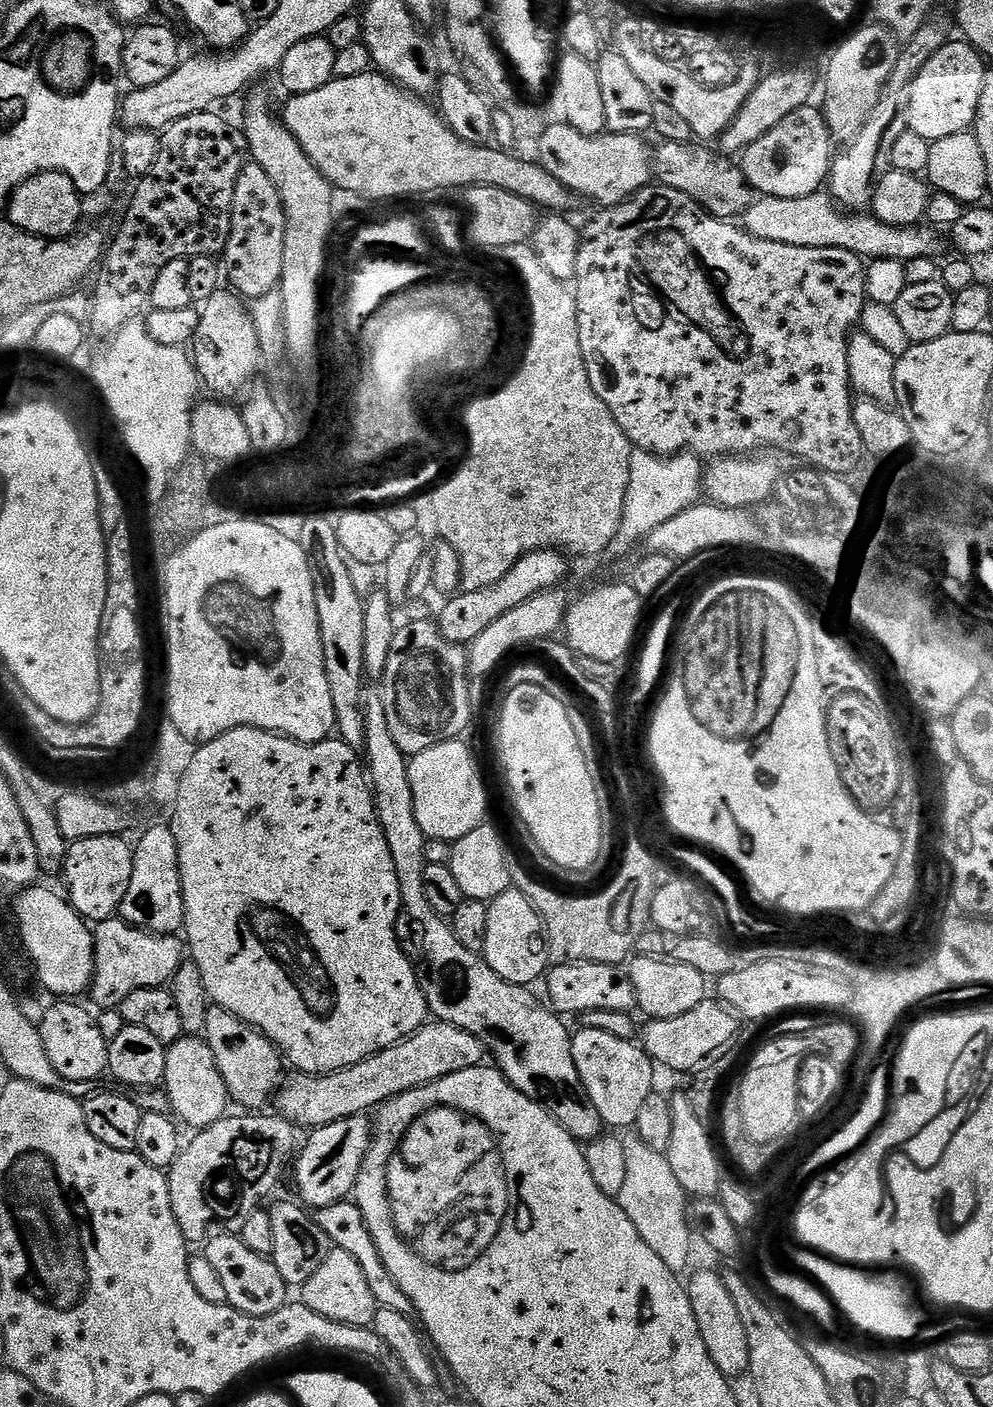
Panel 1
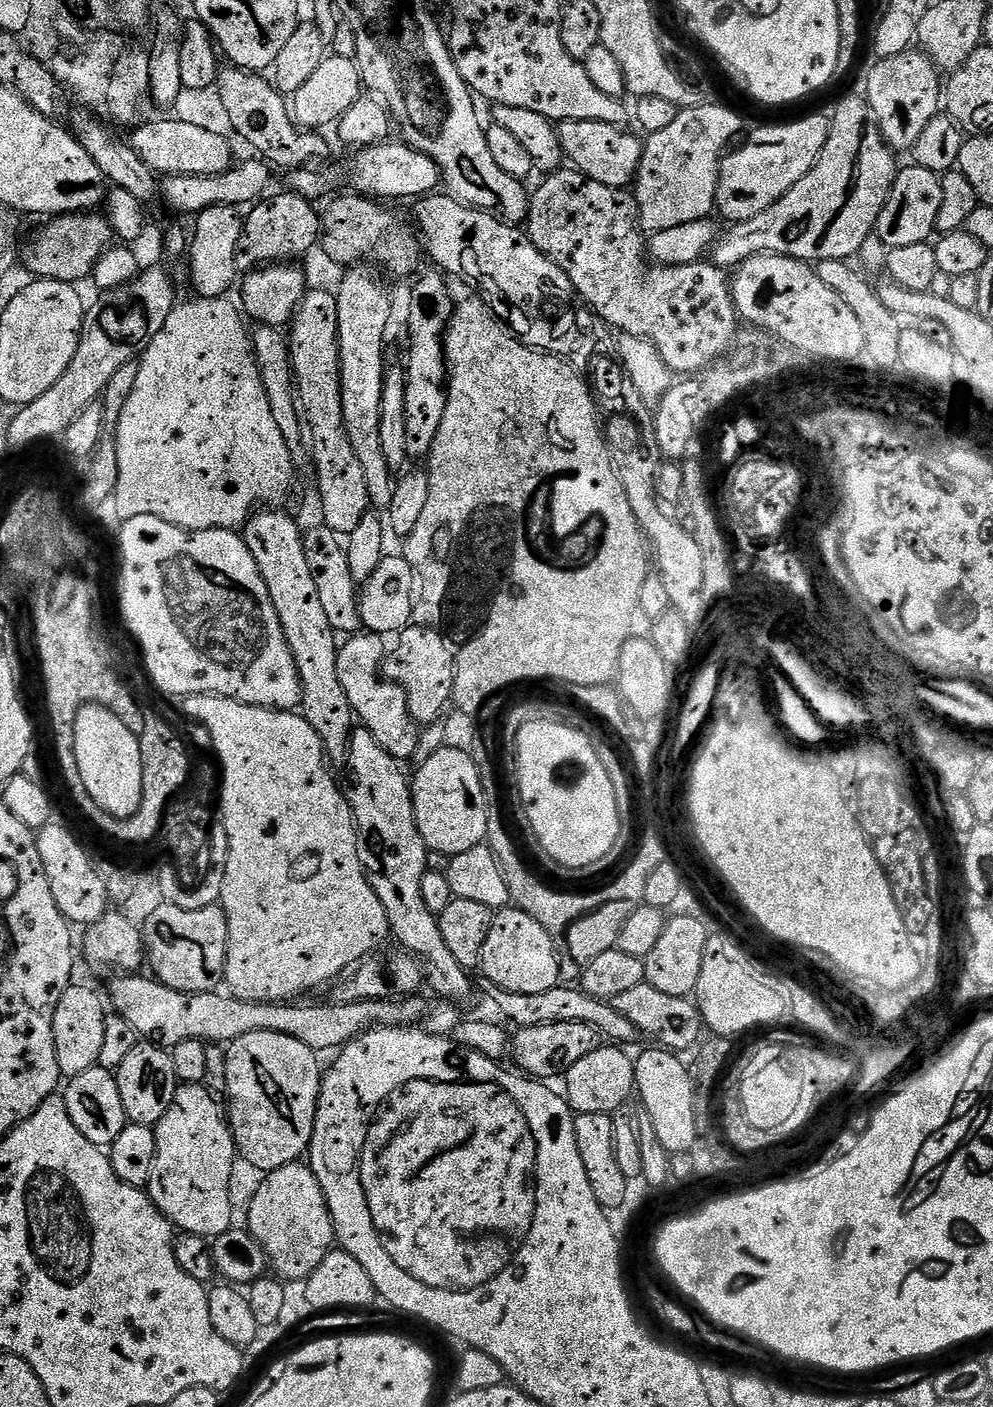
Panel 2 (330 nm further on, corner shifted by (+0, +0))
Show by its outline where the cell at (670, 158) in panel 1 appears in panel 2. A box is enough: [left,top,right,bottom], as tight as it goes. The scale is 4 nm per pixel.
[558,120,645,189]

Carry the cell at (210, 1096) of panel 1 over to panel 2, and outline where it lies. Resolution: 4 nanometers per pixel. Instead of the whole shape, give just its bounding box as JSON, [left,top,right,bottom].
[146,1084,238,1238]

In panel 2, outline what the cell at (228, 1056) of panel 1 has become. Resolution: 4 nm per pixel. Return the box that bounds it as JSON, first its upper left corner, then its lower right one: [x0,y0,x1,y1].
[226,1032,322,1174]

